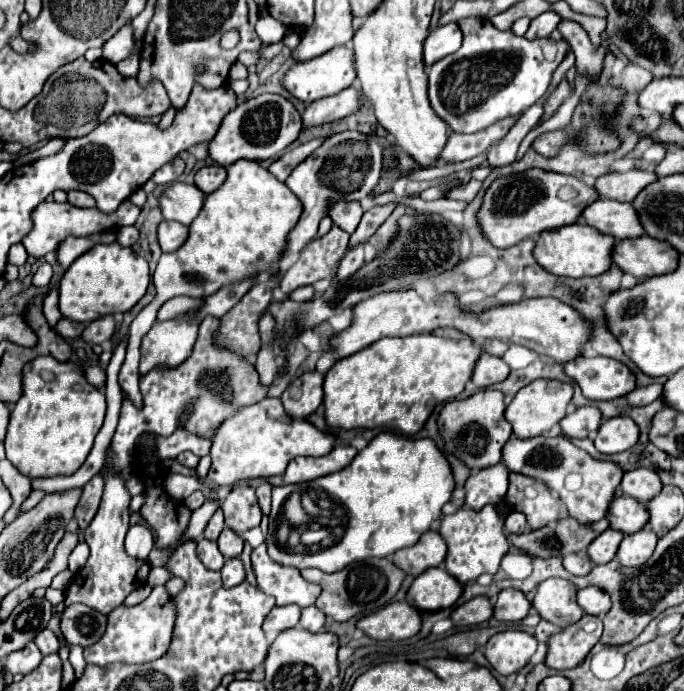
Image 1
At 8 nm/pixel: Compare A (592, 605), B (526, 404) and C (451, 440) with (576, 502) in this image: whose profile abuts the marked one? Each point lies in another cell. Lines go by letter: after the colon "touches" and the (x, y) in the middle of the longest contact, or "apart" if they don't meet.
A: apart
B: touches (528, 437)
C: touches (503, 446)

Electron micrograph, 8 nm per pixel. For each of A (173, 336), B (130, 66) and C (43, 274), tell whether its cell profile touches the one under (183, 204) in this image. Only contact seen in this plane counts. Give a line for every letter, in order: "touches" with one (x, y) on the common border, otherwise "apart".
A: apart
B: apart
C: apart

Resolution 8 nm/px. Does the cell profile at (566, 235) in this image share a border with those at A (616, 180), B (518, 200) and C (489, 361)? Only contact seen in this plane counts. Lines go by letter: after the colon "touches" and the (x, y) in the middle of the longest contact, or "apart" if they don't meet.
A: apart
B: touches (555, 228)
C: apart

